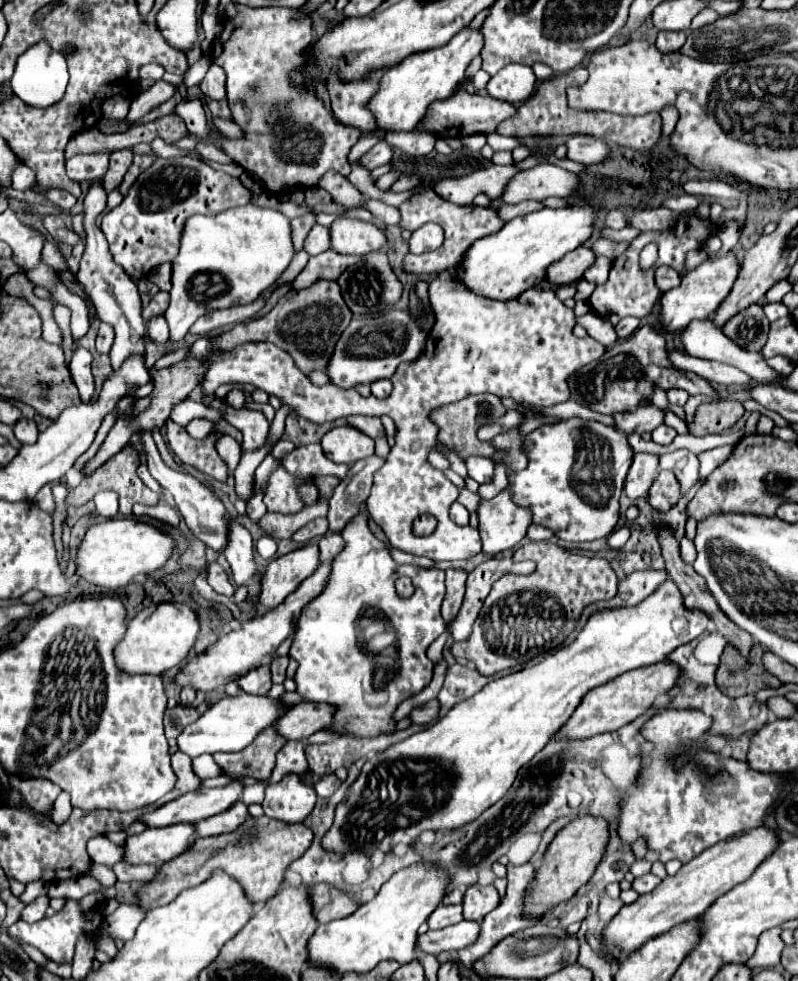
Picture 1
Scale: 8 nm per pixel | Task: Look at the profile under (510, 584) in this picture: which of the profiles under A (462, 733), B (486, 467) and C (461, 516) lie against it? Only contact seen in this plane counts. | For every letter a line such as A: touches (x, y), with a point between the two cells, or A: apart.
A: touches (541, 655)
B: apart
C: apart

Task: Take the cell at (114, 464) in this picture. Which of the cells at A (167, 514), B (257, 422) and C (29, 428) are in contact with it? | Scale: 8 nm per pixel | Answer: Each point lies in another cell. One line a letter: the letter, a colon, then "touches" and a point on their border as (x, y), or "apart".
A: touches (144, 504)
B: apart
C: apart

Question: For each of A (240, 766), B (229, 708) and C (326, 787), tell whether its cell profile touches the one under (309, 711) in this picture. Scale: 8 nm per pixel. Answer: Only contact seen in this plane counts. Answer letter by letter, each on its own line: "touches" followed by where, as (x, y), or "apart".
A: touches (279, 733)
B: touches (279, 717)
C: apart

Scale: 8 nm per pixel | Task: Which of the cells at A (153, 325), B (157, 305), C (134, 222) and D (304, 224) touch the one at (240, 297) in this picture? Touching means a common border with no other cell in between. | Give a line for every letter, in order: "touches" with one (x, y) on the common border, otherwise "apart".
A: touches (168, 325)
B: touches (168, 302)
C: touches (202, 215)
D: touches (291, 236)

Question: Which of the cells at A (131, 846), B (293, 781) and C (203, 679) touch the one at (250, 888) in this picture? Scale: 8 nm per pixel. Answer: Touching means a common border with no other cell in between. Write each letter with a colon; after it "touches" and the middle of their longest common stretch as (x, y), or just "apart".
A: touches (179, 853)
B: touches (282, 820)
C: apart

